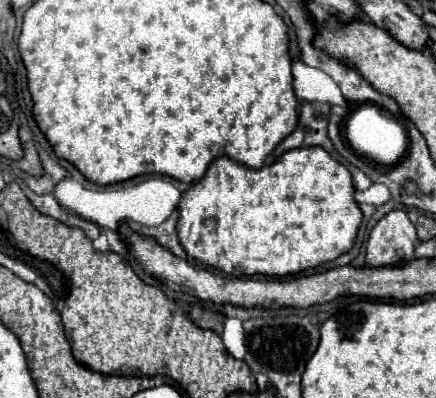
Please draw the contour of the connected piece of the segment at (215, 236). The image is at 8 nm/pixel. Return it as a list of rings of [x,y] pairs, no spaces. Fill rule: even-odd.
[[[322,147],[286,151],[282,159],[260,169],[244,167],[226,155],[216,157],[206,175],[182,193],[178,211],[180,219],[176,231],[184,251],[196,261],[234,277],[284,277],[334,261],[352,249],[356,231],[362,223],[362,211],[354,201],[350,171],[334,161]]]

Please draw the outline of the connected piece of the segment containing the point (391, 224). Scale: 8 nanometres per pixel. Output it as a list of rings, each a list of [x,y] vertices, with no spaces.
[[[390,211],[372,229],[366,243],[366,267],[398,265],[414,259],[416,229],[404,211]]]

